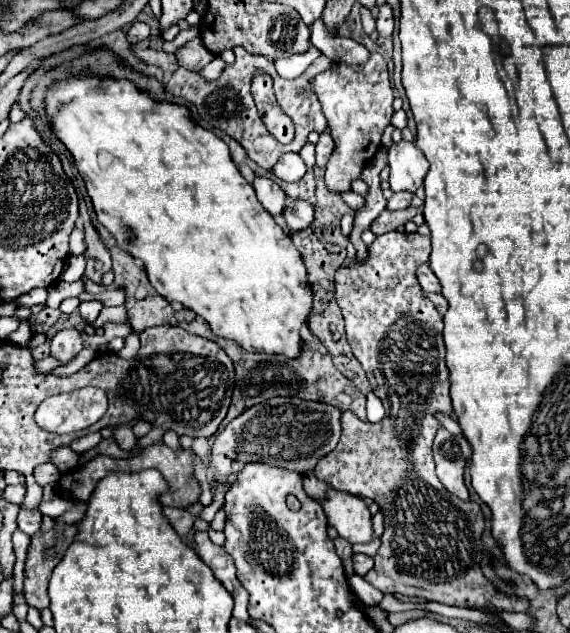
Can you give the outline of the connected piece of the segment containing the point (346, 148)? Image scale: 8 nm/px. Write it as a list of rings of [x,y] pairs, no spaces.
[[[370,53],[368,61],[362,65],[334,63],[334,67],[322,71],[312,81],[312,87],[322,103],[330,135],[336,143],[334,153],[326,165],[326,185],[328,189],[344,193],[350,191],[350,183],[360,177],[364,163],[368,163],[370,157],[374,157],[380,149],[382,131],[386,125],[390,125],[394,115],[394,93],[388,77],[388,67],[380,53]]]

